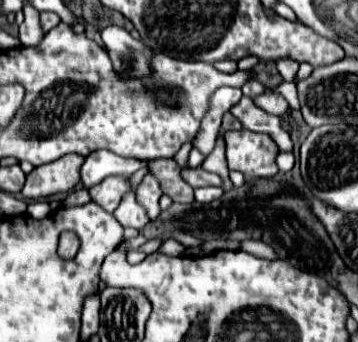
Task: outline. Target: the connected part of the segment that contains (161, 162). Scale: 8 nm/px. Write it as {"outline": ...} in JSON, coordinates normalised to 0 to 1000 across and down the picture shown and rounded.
{"outline":[[[441,465],[413,477],[419,506],[447,529],[453,558],[492,594],[536,594],[542,553],[503,518],[503,488],[486,465]]]}

